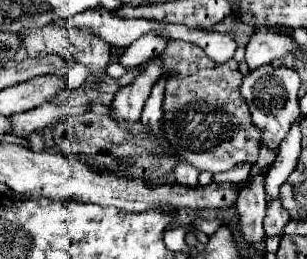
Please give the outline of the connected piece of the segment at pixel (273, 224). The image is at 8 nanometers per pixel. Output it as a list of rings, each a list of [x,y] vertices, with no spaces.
[[[272,199],[266,203],[268,209],[266,209],[266,235],[268,237],[274,237],[274,235],[282,235],[282,227],[290,221],[290,215],[288,211],[280,205],[278,199]]]

